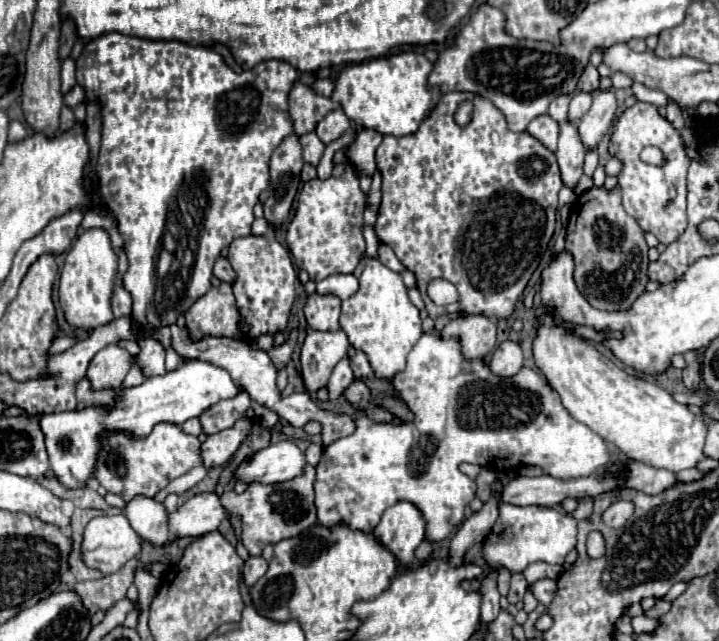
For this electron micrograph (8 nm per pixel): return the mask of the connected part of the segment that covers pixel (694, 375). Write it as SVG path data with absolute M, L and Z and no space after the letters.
M688 351L684 353L684 361L686 361L686 367L684 367L684 385L688 389L696 389L698 383L700 383L700 363L698 363L698 351Z

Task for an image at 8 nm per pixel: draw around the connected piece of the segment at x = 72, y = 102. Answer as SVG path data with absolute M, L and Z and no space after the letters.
M78 84L63 96L64 103L71 108L75 108L79 103L83 102L84 98L85 92Z

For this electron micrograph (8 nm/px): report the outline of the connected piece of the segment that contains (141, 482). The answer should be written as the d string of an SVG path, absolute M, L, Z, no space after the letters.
M172 423L156 425L148 437L134 437L132 433L104 433L94 477L106 491L122 495L124 501L130 501L134 495L154 497L172 479L202 465L200 445L198 437L184 433L180 425Z

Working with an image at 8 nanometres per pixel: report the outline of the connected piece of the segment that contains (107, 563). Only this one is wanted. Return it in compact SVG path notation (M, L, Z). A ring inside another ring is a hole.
M122 513L102 515L102 517L94 517L86 525L84 541L82 541L82 557L88 567L100 569L104 575L110 575L110 573L120 571L124 567L124 563L130 561L132 557L140 557L142 543L144 543L144 539L130 527L126 515L122 515Z

